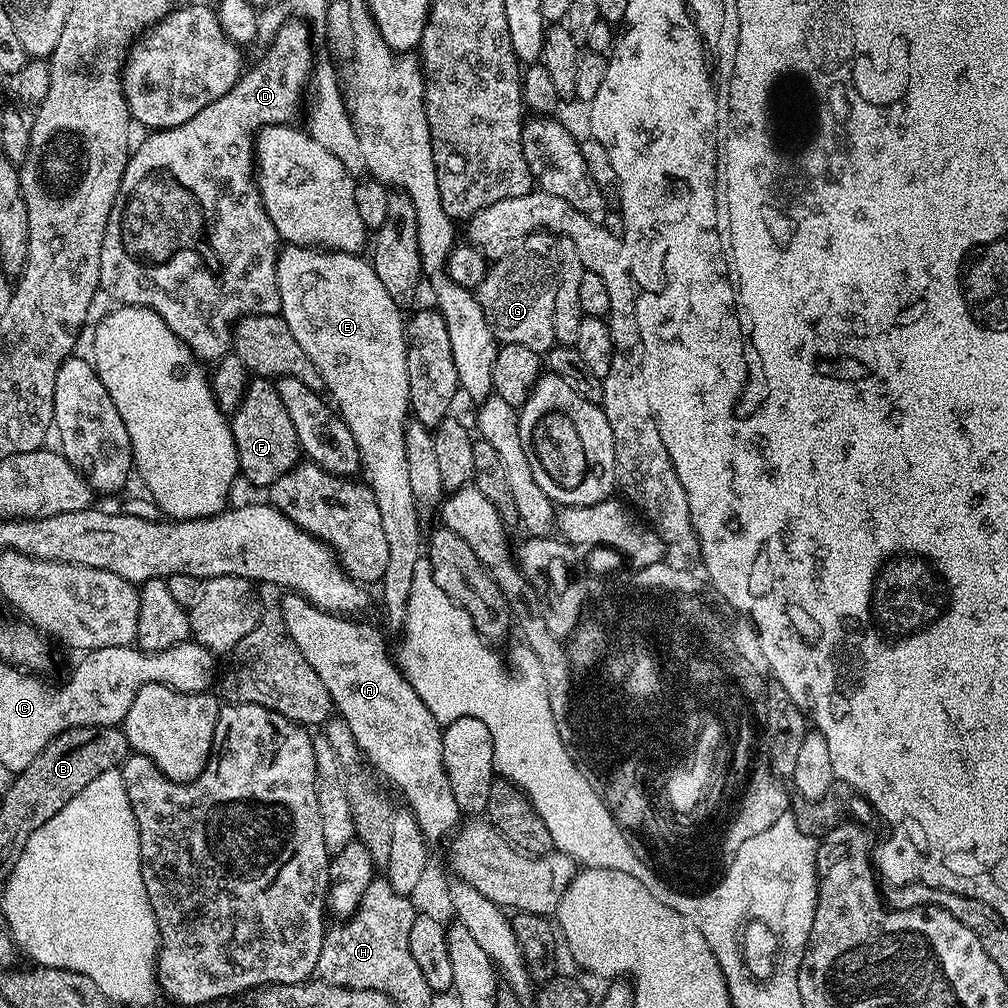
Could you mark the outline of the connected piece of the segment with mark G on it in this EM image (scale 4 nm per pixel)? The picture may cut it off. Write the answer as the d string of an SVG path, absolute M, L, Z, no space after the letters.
M535 232L512 251L495 261L487 269L484 281L475 289L476 301L482 306L482 314L490 326L493 337L500 344L530 346L530 350L546 354L556 344L554 334L554 294L558 294L556 277L560 271L560 251L556 245L557 237L551 232Z

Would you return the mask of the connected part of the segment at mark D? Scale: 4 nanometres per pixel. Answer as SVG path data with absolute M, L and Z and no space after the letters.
M291 18L292 20L288 20L284 25L281 26L271 35L272 45L269 46L268 49L264 52L264 57L261 58L260 61L257 62L256 68L249 67L247 71L241 75L240 81L236 83L235 86L232 87L230 91L226 94L222 94L222 98L218 98L214 102L210 102L210 106L206 106L202 110L198 110L198 114L194 114L194 118L190 118L190 122L186 122L182 126L178 126L177 128L162 128L159 130L152 130L147 133L148 137L145 138L144 141L141 142L140 145L135 145L134 151L129 155L128 165L126 166L126 170L124 171L124 177L122 178L122 182L120 183L120 189L118 190L118 194L116 195L116 201L114 202L114 206L110 210L110 214L108 215L108 225L106 226L106 234L102 238L102 266L100 267L100 287L106 293L109 292L110 295L116 299L115 303L120 306L131 306L133 308L149 308L152 312L157 312L160 317L166 322L166 326L170 326L170 330L174 330L174 334L187 346L188 349L192 351L192 355L199 358L204 362L215 362L221 360L223 356L229 355L233 351L233 327L239 323L244 316L252 316L252 315L277 315L280 310L280 291L278 290L278 274L276 273L276 263L278 262L278 258L280 257L280 249L282 247L282 241L280 239L280 235L278 234L278 230L274 230L274 222L270 222L270 218L266 214L266 210L264 209L264 203L262 202L262 198L260 197L260 189L258 187L258 176L256 171L256 161L254 159L254 145L256 142L256 134L260 131L261 128L268 128L272 124L287 124L291 125L293 123L292 120L296 115L301 115L302 112L302 104L300 108L300 99L305 99L306 93L310 88L310 81L314 76L314 59L312 60L312 40L308 37L308 28L309 25L305 23L303 19L300 18Z

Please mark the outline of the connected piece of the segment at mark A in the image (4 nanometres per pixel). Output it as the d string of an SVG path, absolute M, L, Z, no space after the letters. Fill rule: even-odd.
M285 593L281 597L280 611L288 636L298 646L318 678L322 679L326 690L330 691L337 715L347 722L365 759L381 777L388 777L400 788L408 802L409 811L415 814L415 820L429 843L435 844L444 837L447 839L459 825L462 813L450 787L445 763L442 762L443 731L418 692L405 679L393 657L391 660L381 632L370 624L352 622L350 620L353 619L349 617L322 611L305 600L300 593Z

